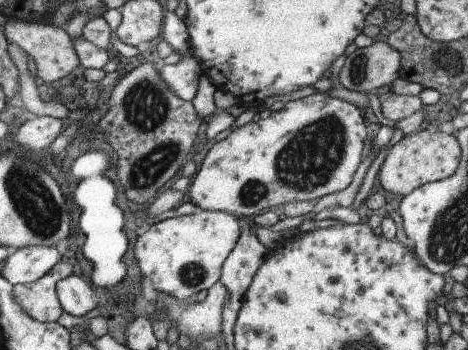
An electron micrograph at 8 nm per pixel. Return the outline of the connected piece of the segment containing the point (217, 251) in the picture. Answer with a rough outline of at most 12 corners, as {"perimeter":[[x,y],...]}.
{"perimeter":[[214,208],[138,235],[141,275],[185,302],[220,281],[243,223]]}

